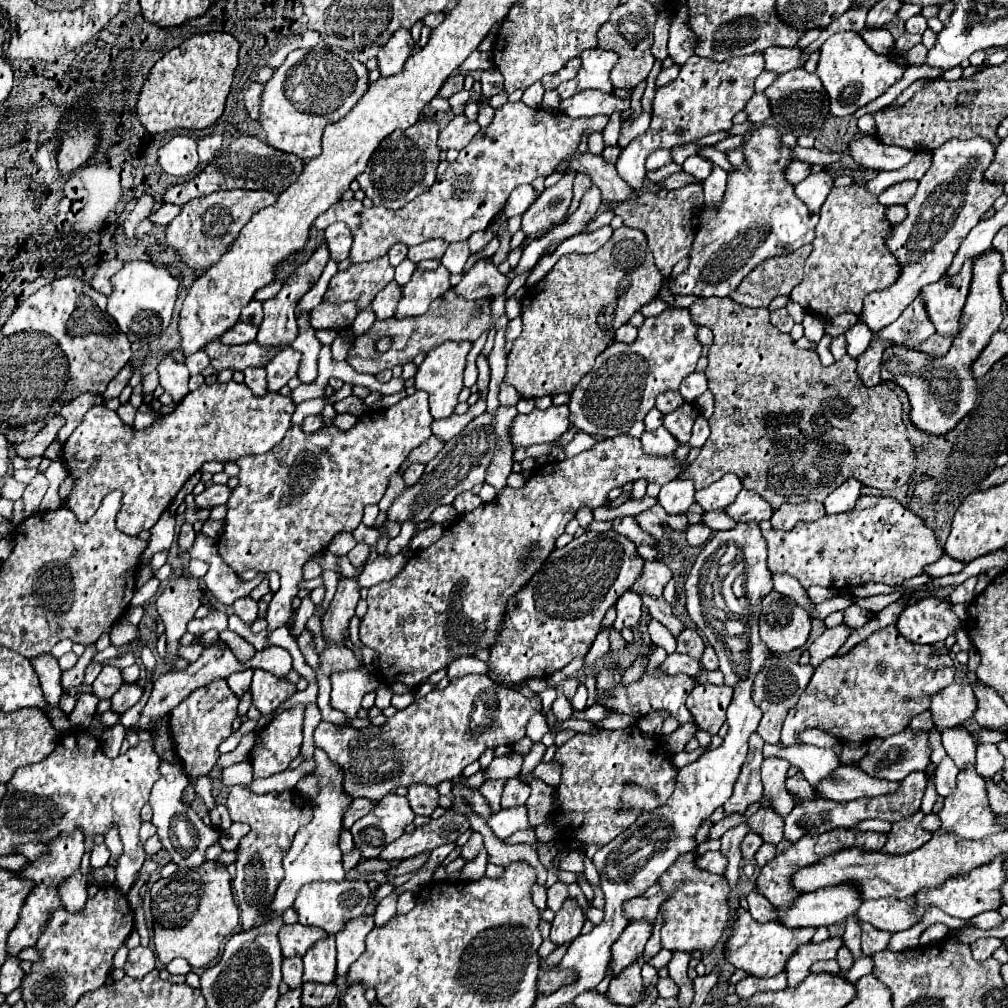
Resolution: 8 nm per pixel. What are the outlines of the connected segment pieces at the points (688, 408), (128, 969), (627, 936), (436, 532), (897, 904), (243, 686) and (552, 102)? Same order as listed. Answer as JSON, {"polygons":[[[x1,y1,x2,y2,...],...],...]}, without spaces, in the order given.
{"polygons":[[[685,402,681,408,677,408,675,412,667,414,665,416,665,422,663,426,681,442,681,444,687,444,689,442,689,434,691,434,691,428,693,428,693,422,695,418,699,416,697,408,689,402]],[[143,946,129,950,129,958,123,966,125,974,131,978,143,978,153,968,155,968,155,954,151,948,143,948]],[[645,920,631,922,619,936,619,940,611,948,611,978,619,976,625,968,633,966,639,958,643,958,643,948,651,936,651,926]],[[433,524,425,530,415,532,415,536,411,538,411,550,423,550,423,548,431,546,433,542,437,542,443,536,443,530,445,530,445,524]],[[913,898,869,900,869,902,861,904,857,916,859,916,859,920,873,924,877,930,899,932,899,930,911,928,917,922,917,918,913,918,913,914,909,910,911,906,913,906]],[[247,668,247,670,241,670,241,672,235,672,233,676,227,678,227,684,231,686,231,690,241,696,245,690,249,690,251,686,251,678,253,678,253,672,255,668]],[[556,90,545,92,542,100,542,108,548,112,556,112,559,109,561,99]]]}

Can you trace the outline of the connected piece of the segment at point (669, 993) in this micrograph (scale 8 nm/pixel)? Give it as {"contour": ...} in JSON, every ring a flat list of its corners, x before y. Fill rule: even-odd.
{"contour":[[659,978,657,992,659,992,661,998,673,998,673,996,677,996,679,990,677,990,677,986,675,986,675,982,671,978]]}

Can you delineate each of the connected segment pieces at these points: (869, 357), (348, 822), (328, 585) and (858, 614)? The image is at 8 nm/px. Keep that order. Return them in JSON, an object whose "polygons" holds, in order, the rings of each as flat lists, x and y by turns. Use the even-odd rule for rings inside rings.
{"polygons":[[[873,338,867,352,857,358,857,374,859,374,861,382,865,382,865,386,875,386,881,382,881,378,877,378,879,376,879,364,881,364,881,354,887,346,891,346,891,344,879,342,877,338]],[[355,798,343,816,343,828,349,830,359,818,369,814,373,810,373,806,377,806,377,802,369,802,369,798]],[[324,570,321,576,323,578,324,586,326,589,325,597,321,604,322,605,321,616,323,616,336,593,339,580,337,574,335,574,335,572,331,570]],[[849,606,849,608,845,610,845,620,843,620,843,624,849,626,849,628,861,628,867,620,869,620,869,616,867,616,867,612,865,612,863,608,859,608,859,606]]]}

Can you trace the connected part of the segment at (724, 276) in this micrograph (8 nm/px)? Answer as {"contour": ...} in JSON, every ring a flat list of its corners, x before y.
{"contour":[[759,126,755,128,745,144,743,152,747,156,747,162,743,166,737,166,735,174,729,174,729,184,723,196,723,202,717,210,703,210,699,216,699,230,695,232,695,242,691,250,691,264,689,268,675,280,669,282,669,288,673,294,695,294,695,296,729,296,745,276,749,276,751,270,755,270,761,262,773,256,785,256,795,252,797,248,813,242,815,238,815,226,819,222,819,214,809,212,805,202,801,202,793,186,783,180,783,170,793,160,787,146,779,142,781,132,773,126]]}

